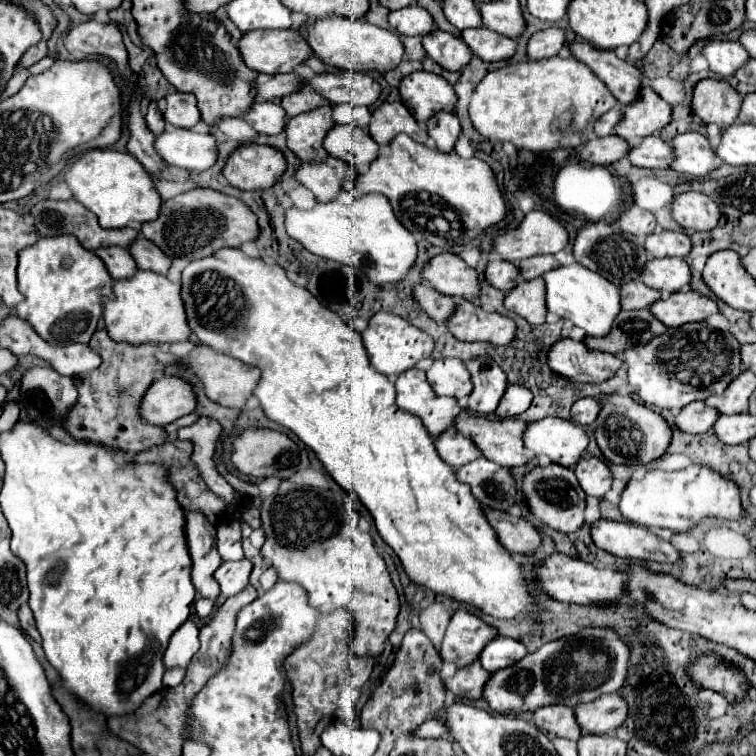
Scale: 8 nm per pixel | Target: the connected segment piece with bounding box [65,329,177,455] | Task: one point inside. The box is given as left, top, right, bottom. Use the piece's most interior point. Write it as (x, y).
(106, 412)

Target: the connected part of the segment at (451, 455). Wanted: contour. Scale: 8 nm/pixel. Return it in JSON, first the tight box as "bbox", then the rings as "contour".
{"bbox":[435,427,481,469],"contour":[[[449,427],[445,433],[435,437],[435,449],[437,449],[439,457],[453,469],[457,469],[481,455],[479,449],[475,447],[475,443],[471,439],[463,437],[461,433],[457,433],[453,427]]]}

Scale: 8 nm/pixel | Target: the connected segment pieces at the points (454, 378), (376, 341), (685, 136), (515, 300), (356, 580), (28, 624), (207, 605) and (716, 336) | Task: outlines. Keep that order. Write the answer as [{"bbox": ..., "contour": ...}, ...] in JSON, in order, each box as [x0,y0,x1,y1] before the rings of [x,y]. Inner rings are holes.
[{"bbox":[427,359,471,397],"contour":[[[437,359],[427,369],[427,381],[437,395],[467,397],[471,393],[469,371],[461,359]]]},{"bbox":[361,311,433,377],"contour":[[[377,311],[369,319],[367,329],[361,331],[361,337],[363,337],[363,345],[367,349],[371,365],[387,377],[397,377],[399,373],[407,371],[407,369],[413,369],[419,359],[429,357],[431,351],[433,351],[433,339],[427,333],[413,327],[403,317],[387,313],[387,311]]]},{"bbox":[669,133,721,177],"contour":[[[679,133],[669,141],[669,145],[673,149],[673,161],[669,163],[673,171],[703,177],[721,165],[701,133]]]},{"bbox":[505,279,545,325],"contour":[[[539,279],[533,281],[519,281],[507,295],[505,307],[519,317],[527,319],[531,325],[545,323],[545,285]]]},{"bbox":[261,483,401,657],"contour":[[[283,483],[283,489],[261,505],[265,531],[261,555],[271,559],[281,581],[299,583],[321,613],[347,609],[353,617],[351,649],[357,657],[377,657],[395,631],[401,605],[385,561],[377,555],[371,535],[357,529],[357,521],[359,515],[339,505],[329,489],[293,489],[293,485]]]},{"bbox":[19,603,41,643],"contour":[[[25,603],[25,605],[21,605],[21,609],[19,609],[19,623],[21,623],[21,629],[23,629],[23,631],[33,639],[33,641],[41,643],[41,637],[39,637],[37,629],[35,629],[33,613],[31,613],[31,609],[29,609],[29,605],[27,605],[27,603]]]},{"bbox":[194,598,216,619],"contour":[[[200,598],[199,600],[195,601],[194,607],[197,616],[201,619],[208,617],[213,610],[215,602],[216,600],[210,600],[206,598]]]},{"bbox":[623,323,741,411],"contour":[[[685,323],[681,327],[671,327],[663,335],[653,337],[647,345],[633,345],[623,351],[623,361],[627,365],[627,381],[635,387],[635,395],[645,405],[679,411],[691,401],[707,399],[709,395],[719,395],[725,391],[729,381],[733,381],[741,371],[739,347],[739,341],[731,333],[711,329],[707,323]]]}]

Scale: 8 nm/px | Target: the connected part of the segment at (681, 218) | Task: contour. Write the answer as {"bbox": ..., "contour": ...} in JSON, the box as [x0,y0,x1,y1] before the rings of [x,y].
{"bbox":[671,191,721,231],"contour":[[[685,191],[673,197],[671,215],[687,231],[709,231],[717,225],[721,211],[707,195]]]}

